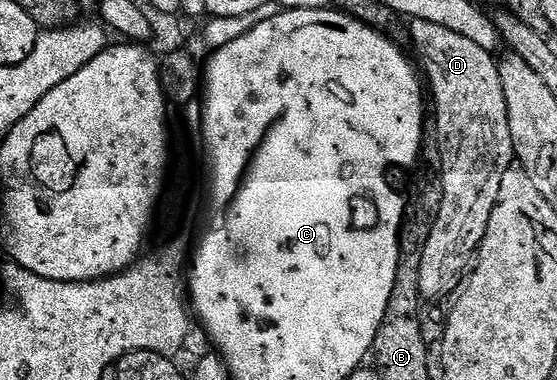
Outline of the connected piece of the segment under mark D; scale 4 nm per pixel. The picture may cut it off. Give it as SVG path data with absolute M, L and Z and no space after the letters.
M415 20L411 26L412 38L424 53L423 73L426 78L428 73L430 94L436 97L436 110L440 113L436 118L441 158L438 177L444 187L432 235L426 240L426 252L422 252L418 288L421 299L440 300L443 294L461 285L480 249L486 224L490 224L490 212L494 212L498 200L502 176L514 165L514 144L497 59L478 48L474 40L450 32L450 28L438 28L438 24L426 20Z

